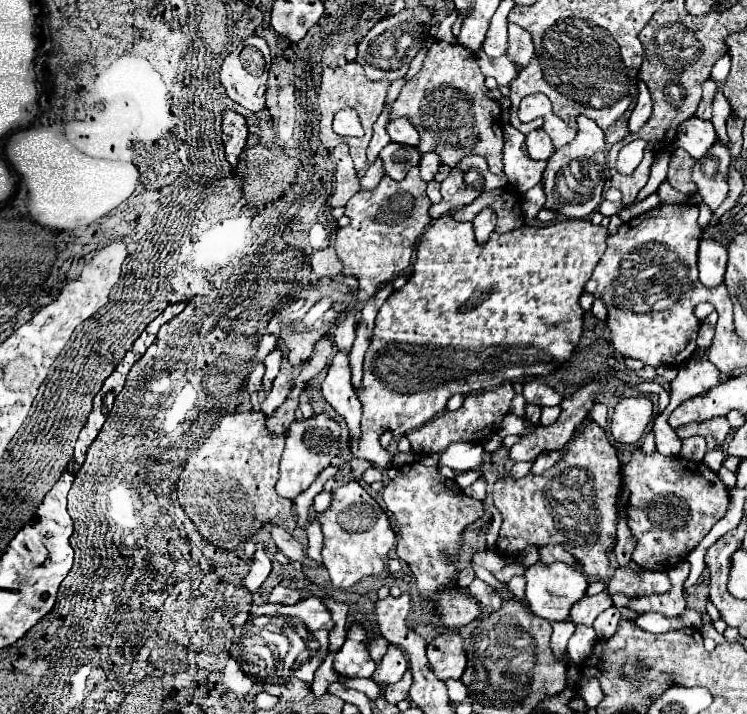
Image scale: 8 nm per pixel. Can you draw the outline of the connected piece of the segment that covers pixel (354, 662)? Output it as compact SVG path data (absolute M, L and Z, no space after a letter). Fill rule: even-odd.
M355 622L351 626L351 630L347 632L345 644L333 658L333 668L341 676L345 676L345 678L357 678L357 676L371 678L373 676L375 662L371 660L365 642L367 642L365 630L361 628L359 622Z

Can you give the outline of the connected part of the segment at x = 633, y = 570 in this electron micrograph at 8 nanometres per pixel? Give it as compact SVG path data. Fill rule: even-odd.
M633 562L627 566L617 566L615 574L607 582L607 592L619 592L625 596L643 596L647 592L669 592L671 582L667 572L643 570Z

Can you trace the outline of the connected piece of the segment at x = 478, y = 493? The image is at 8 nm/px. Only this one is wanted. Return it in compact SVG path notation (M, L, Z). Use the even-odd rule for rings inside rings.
M479 476L469 488L465 488L463 490L467 496L473 496L473 498L477 498L477 500L485 500L485 494L487 494L487 482L485 482L485 478L483 476Z

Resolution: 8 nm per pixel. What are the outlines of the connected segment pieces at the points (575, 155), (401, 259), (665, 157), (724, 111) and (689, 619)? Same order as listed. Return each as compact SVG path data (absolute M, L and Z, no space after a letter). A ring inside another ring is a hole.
M579 116L575 140L555 150L553 156L547 160L547 168L543 172L543 188L547 196L545 208L565 218L589 218L601 202L605 180L607 180L607 158L603 130L593 120Z
M409 170L401 182L383 176L379 186L365 192L357 192L345 206L349 224L337 230L335 252L343 264L341 274L355 276L359 280L357 298L361 302L373 298L379 284L391 282L399 274L407 274L415 246L425 228L433 222L427 214L431 202L425 194L427 184L421 182L419 170Z
M664 148L663 150L657 152L655 161L651 167L651 173L649 180L645 187L641 189L635 202L640 202L641 200L645 199L647 196L655 193L658 189L658 186L666 180L667 178L667 171L668 165L670 162L671 156L671 149Z
M718 90L712 104L713 112L710 121L714 125L718 138L723 145L728 148L728 136L726 130L726 122L728 116L731 115L731 106L721 90Z
M685 610L685 614L675 622L681 622L681 620L683 620L683 624L679 624L677 628L701 628L703 626L703 620L695 610Z

